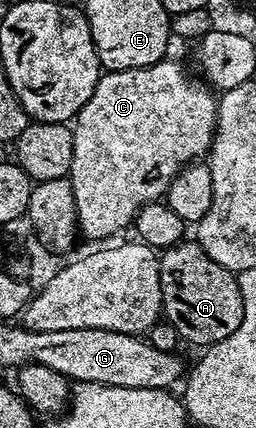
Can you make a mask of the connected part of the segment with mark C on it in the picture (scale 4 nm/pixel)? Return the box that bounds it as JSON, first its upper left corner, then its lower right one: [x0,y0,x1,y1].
[68,59,218,243]

